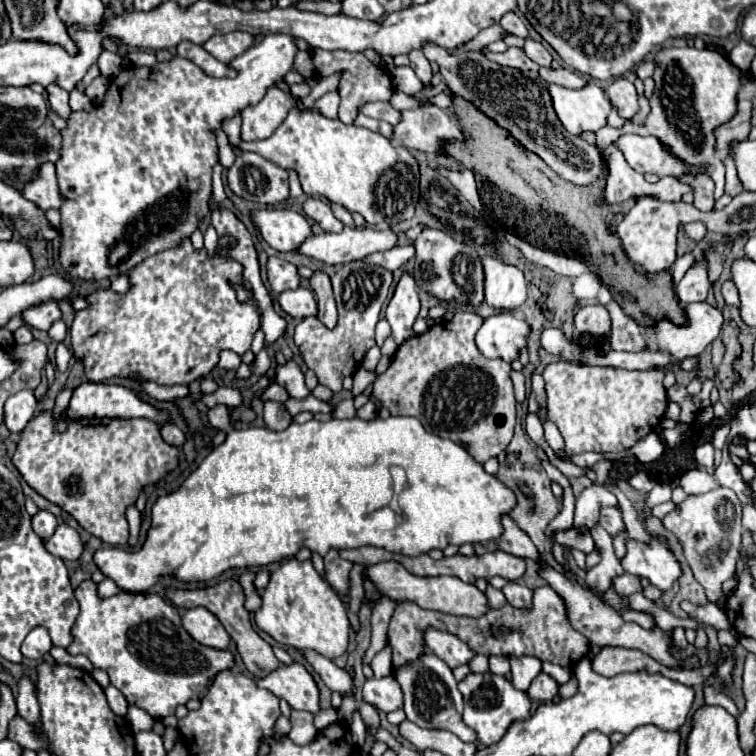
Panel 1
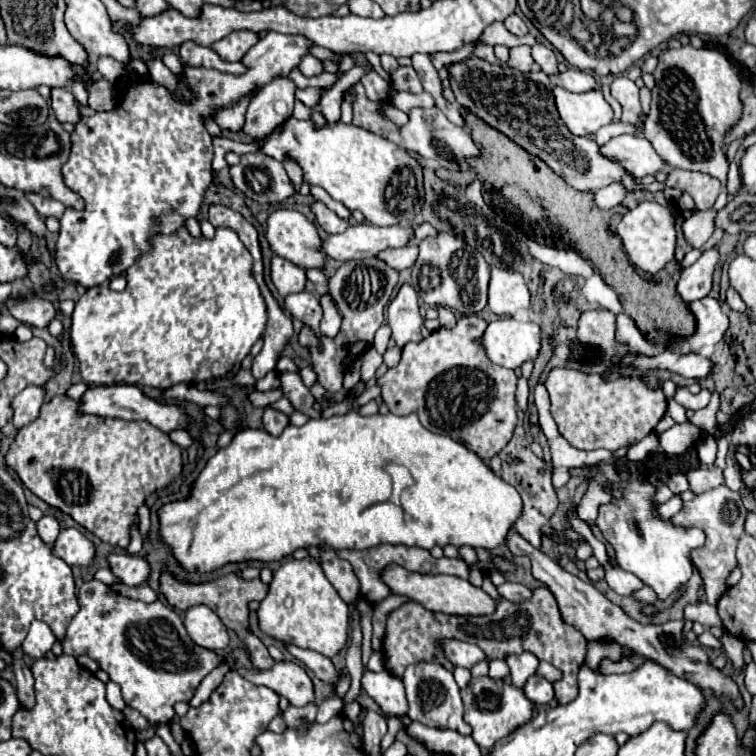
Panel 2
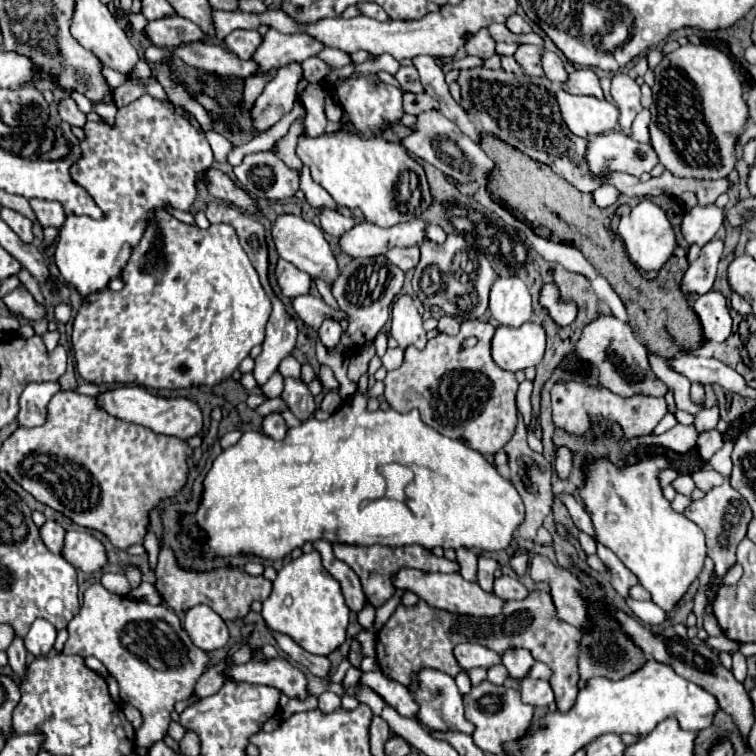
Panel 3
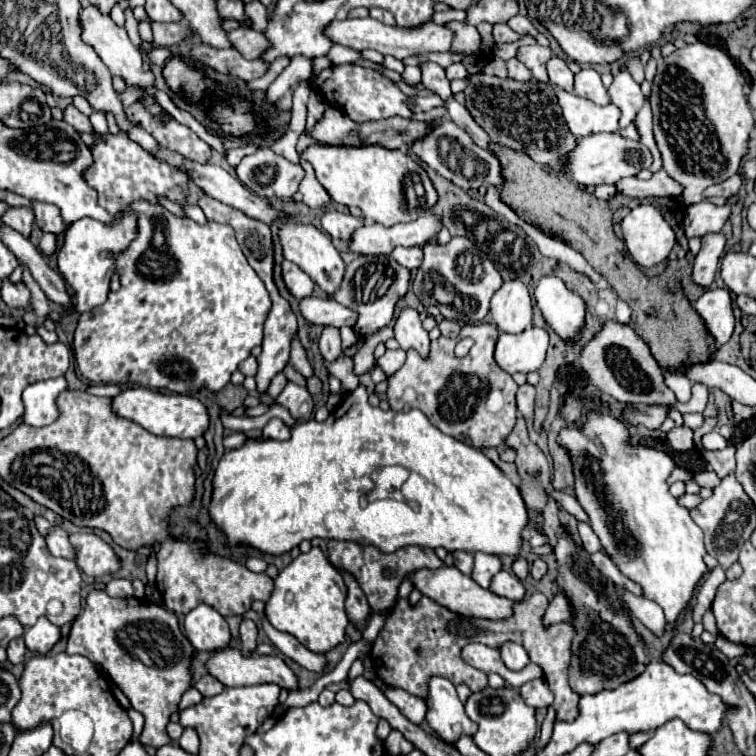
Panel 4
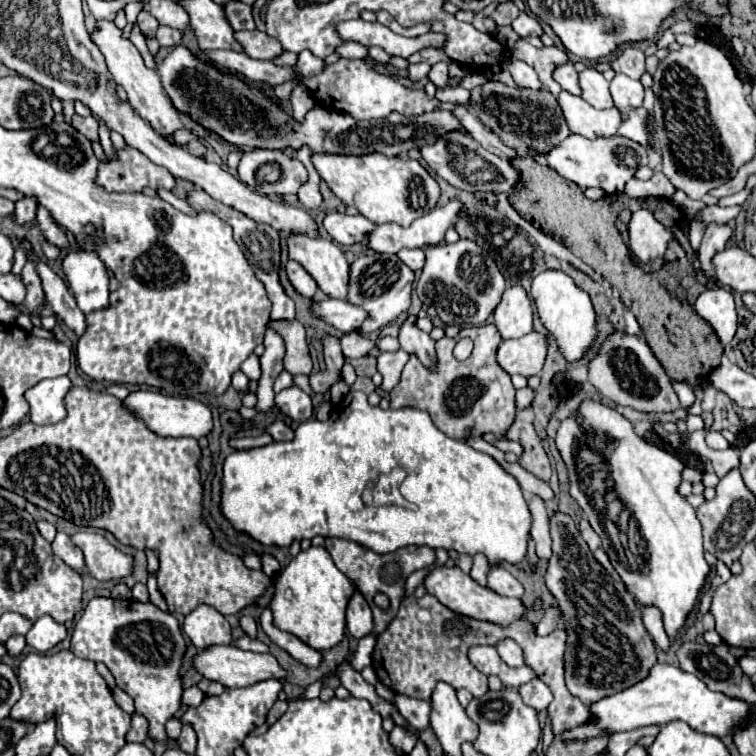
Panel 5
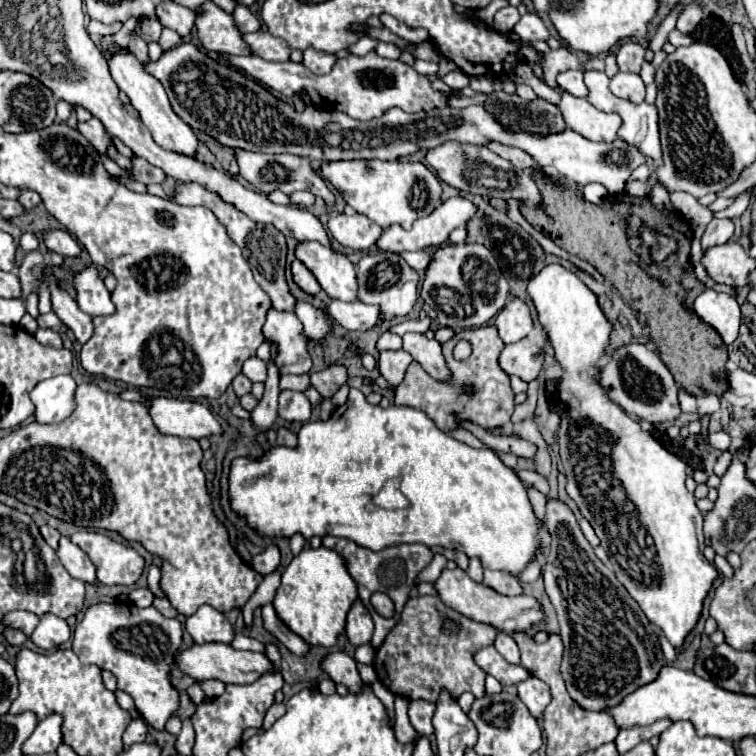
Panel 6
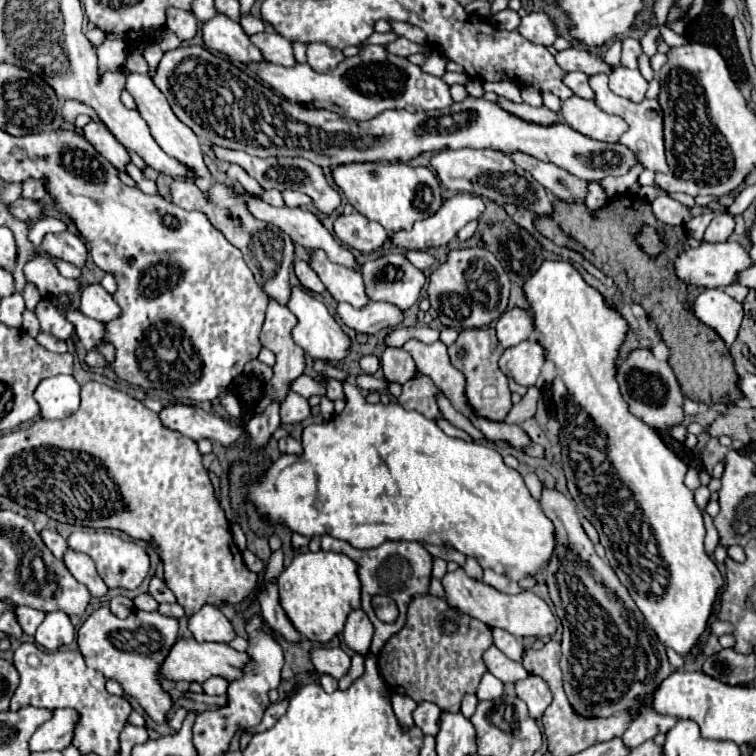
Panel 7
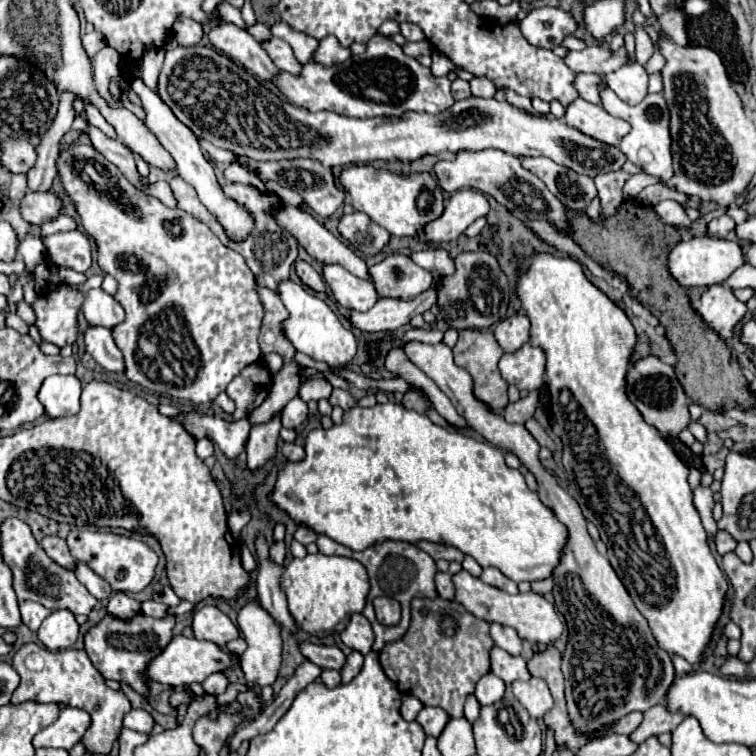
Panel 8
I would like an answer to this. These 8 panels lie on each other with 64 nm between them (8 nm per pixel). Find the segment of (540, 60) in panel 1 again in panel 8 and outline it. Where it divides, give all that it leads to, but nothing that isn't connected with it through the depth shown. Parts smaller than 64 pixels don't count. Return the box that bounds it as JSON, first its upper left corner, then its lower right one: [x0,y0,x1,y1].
[574,74,602,104]

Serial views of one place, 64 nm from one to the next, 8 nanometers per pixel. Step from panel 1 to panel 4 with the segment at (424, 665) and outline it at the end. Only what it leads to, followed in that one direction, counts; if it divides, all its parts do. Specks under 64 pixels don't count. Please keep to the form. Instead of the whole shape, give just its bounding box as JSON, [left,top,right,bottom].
[424,676,476,744]

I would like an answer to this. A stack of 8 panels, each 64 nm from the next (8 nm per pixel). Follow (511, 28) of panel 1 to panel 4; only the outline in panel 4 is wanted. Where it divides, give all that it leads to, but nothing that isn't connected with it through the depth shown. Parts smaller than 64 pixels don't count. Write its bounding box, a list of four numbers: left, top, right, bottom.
[508,14,536,36]

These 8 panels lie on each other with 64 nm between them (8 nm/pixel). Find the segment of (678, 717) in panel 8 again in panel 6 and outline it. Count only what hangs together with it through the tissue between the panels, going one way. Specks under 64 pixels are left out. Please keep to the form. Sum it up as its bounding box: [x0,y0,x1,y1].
[614,720,672,754]

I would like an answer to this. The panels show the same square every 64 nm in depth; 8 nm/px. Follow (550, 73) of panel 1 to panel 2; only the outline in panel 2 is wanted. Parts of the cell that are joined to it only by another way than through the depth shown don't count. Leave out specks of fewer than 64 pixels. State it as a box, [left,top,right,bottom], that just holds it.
[548,68,598,92]

